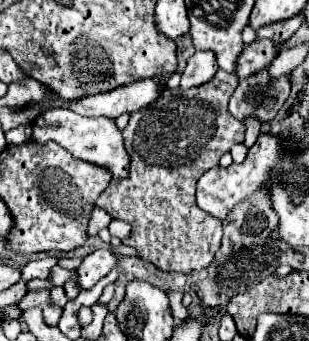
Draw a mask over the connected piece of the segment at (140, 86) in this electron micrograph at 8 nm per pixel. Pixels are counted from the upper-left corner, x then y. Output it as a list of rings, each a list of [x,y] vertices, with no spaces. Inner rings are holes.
[[[143,79],[143,81],[133,81],[131,85],[117,87],[107,93],[97,93],[91,97],[83,97],[81,101],[73,103],[69,109],[77,111],[79,115],[89,115],[89,117],[119,117],[121,113],[133,113],[151,101],[155,101],[165,85],[157,83],[155,79]]]

